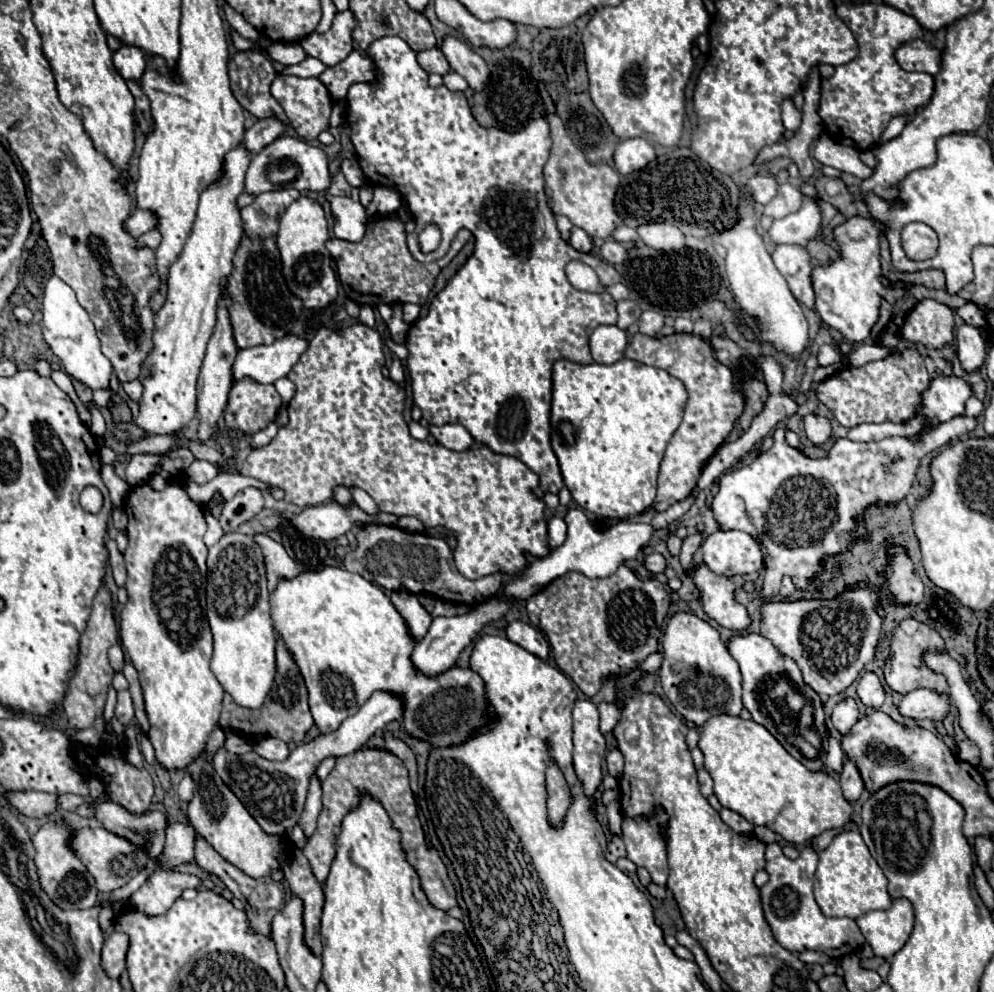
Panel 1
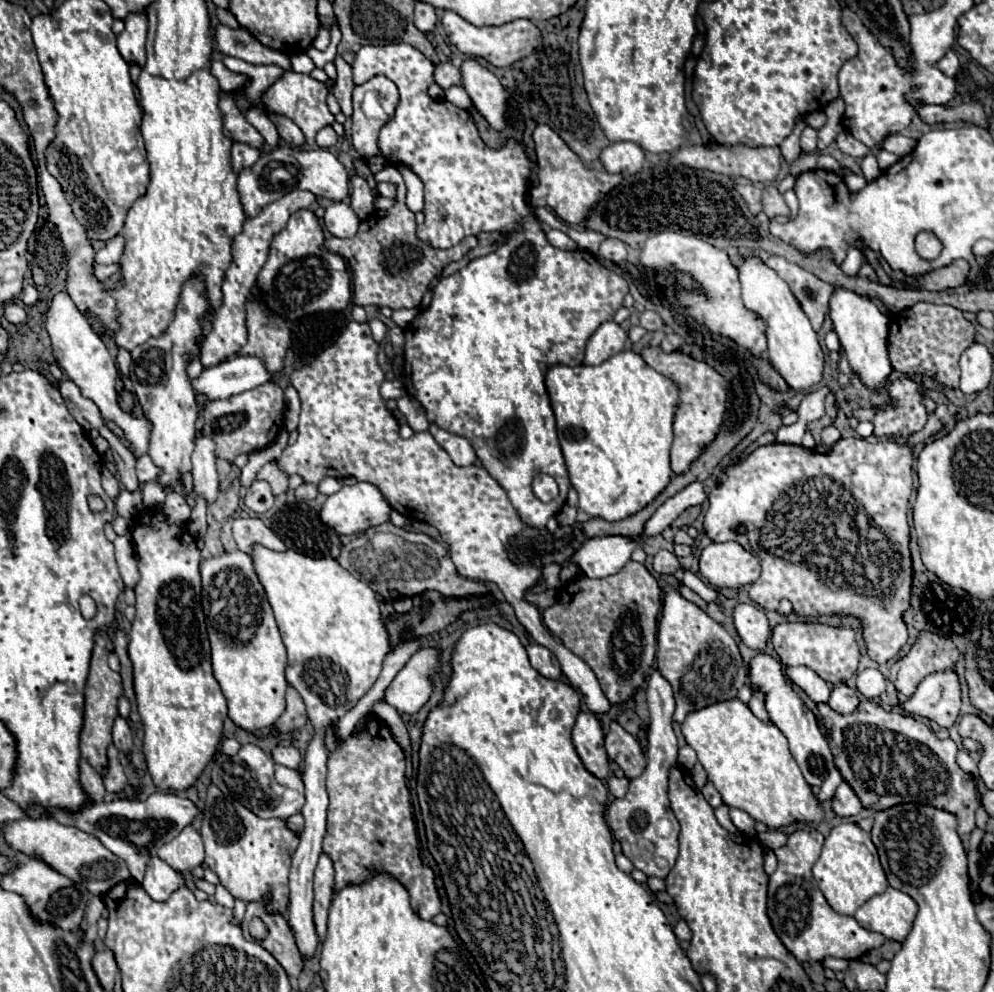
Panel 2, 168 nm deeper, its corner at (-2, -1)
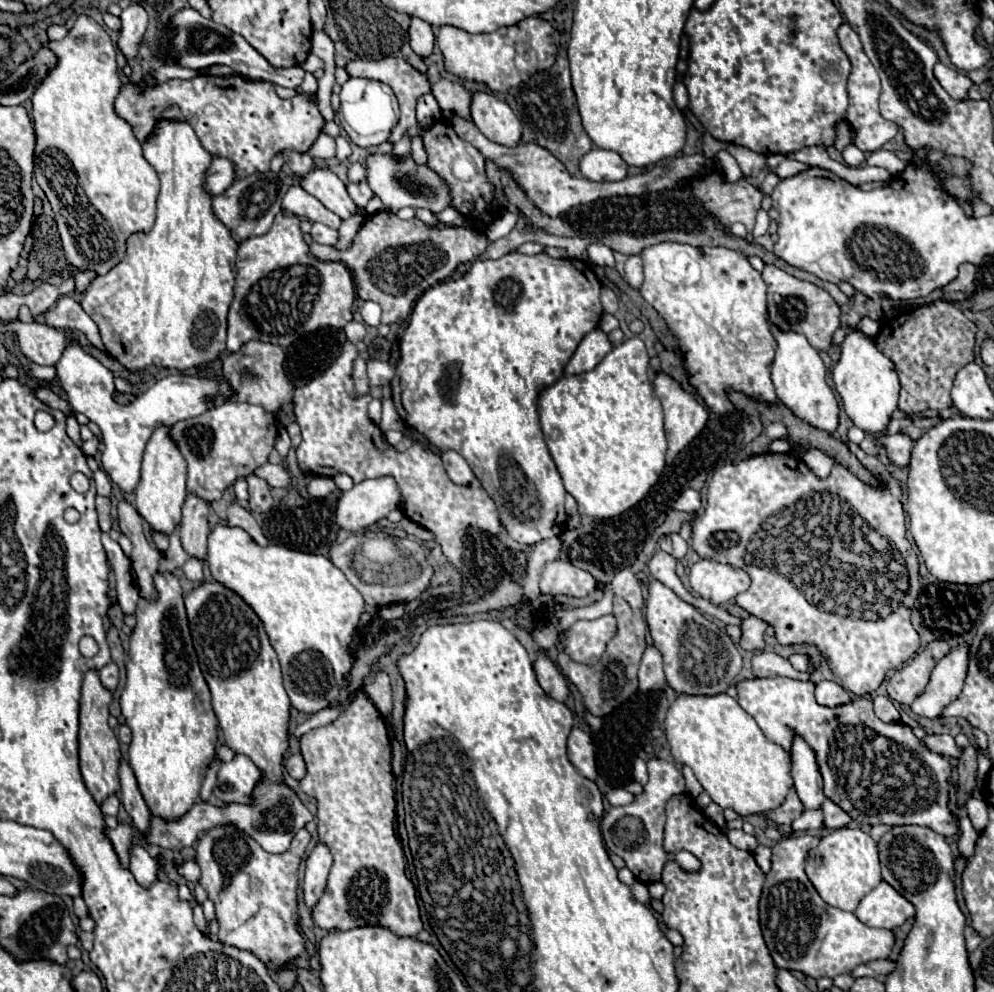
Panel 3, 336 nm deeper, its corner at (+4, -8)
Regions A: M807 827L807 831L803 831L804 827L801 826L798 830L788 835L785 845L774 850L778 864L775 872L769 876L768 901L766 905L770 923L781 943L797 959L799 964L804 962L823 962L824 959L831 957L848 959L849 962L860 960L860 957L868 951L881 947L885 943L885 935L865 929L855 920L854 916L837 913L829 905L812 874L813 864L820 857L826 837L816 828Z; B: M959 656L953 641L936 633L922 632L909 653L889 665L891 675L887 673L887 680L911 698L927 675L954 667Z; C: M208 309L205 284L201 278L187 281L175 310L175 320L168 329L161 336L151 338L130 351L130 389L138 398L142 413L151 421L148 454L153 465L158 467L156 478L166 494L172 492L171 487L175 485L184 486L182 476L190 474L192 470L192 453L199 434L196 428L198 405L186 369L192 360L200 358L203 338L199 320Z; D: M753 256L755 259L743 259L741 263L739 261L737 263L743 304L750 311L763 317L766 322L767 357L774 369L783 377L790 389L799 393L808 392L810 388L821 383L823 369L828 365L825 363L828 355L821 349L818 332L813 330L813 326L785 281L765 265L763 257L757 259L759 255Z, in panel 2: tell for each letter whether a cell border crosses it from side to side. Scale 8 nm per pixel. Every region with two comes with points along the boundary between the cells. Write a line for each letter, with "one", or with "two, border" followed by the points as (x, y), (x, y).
A: one
B: one
C: one
D: one

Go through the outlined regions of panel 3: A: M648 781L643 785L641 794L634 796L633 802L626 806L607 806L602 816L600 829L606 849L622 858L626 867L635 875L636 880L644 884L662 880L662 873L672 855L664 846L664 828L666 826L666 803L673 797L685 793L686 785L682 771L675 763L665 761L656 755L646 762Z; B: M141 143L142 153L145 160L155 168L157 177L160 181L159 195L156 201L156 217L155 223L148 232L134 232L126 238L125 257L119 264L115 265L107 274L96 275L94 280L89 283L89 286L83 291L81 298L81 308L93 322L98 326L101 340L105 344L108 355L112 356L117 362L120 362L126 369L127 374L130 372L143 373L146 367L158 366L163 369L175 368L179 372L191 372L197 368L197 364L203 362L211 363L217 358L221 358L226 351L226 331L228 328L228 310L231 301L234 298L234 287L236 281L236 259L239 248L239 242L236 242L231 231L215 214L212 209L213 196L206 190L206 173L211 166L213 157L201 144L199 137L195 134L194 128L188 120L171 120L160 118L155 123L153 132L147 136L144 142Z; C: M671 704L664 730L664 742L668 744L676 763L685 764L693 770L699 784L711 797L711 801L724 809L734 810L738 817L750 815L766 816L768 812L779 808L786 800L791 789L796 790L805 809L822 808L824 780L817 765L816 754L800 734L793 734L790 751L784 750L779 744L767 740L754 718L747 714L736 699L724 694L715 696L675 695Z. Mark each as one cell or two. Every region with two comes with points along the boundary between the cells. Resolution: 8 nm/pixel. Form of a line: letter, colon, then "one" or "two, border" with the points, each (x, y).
A: one
B: one
C: two, border (790, 751), (791, 777), (794, 788)

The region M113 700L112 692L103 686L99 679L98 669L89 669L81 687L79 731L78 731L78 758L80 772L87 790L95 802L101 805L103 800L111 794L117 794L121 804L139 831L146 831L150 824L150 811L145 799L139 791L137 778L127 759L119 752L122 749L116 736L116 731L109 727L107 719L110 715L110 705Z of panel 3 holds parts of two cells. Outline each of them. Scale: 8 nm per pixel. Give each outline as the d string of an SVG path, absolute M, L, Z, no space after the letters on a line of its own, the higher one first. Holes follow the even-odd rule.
M89 669L85 673L81 687L78 758L84 784L98 805L101 805L107 796L117 794L120 789L118 763L120 758L123 758L124 752L123 754L119 752L122 745L118 741L116 731L112 730L107 722L112 700L112 692L103 686L98 669Z
M120 758L118 763L118 775L120 780L120 789L118 797L121 804L125 807L127 814L139 831L146 831L150 824L150 811L145 799L139 791L137 778L127 759Z

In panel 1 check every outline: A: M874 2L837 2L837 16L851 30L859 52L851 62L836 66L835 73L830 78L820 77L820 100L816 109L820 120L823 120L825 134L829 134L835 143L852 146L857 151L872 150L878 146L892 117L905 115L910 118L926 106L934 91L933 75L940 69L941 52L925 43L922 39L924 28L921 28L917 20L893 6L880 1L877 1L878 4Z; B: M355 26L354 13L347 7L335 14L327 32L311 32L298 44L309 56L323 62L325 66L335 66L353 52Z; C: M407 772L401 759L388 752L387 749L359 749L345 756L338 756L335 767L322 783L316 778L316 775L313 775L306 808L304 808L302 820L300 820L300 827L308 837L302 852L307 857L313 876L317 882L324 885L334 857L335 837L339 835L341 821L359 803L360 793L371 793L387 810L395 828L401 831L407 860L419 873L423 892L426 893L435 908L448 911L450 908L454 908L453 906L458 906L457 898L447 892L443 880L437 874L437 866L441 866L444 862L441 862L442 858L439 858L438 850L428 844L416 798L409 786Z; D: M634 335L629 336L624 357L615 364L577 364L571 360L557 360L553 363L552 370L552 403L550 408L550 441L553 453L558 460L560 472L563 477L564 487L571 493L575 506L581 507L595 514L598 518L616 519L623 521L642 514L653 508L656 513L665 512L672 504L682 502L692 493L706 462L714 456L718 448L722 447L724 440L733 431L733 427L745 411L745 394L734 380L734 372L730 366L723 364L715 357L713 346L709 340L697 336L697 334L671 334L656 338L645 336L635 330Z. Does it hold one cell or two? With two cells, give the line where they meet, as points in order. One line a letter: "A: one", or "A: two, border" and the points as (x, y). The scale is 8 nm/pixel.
A: two, border (921, 39), (904, 41), (894, 50), (893, 56), (907, 71), (924, 71), (932, 75)
B: one
C: two, border (322, 783), (321, 808), (316, 817), (314, 830), (309, 837)
D: two, border (624, 357), (664, 369), (682, 384), (687, 396), (680, 422), (658, 465), (652, 507)

